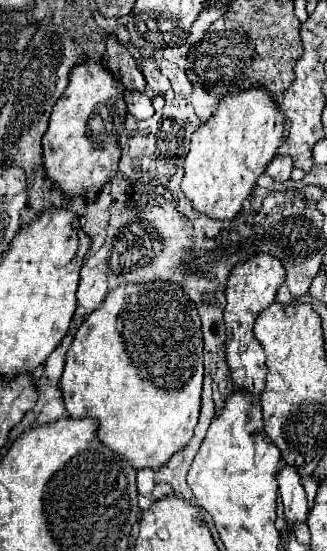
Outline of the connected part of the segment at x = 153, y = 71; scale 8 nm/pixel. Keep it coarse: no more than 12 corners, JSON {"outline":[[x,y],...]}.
{"outline":[[143,60],[141,70],[147,82],[146,92],[166,94],[170,81],[161,74],[155,60]]}

